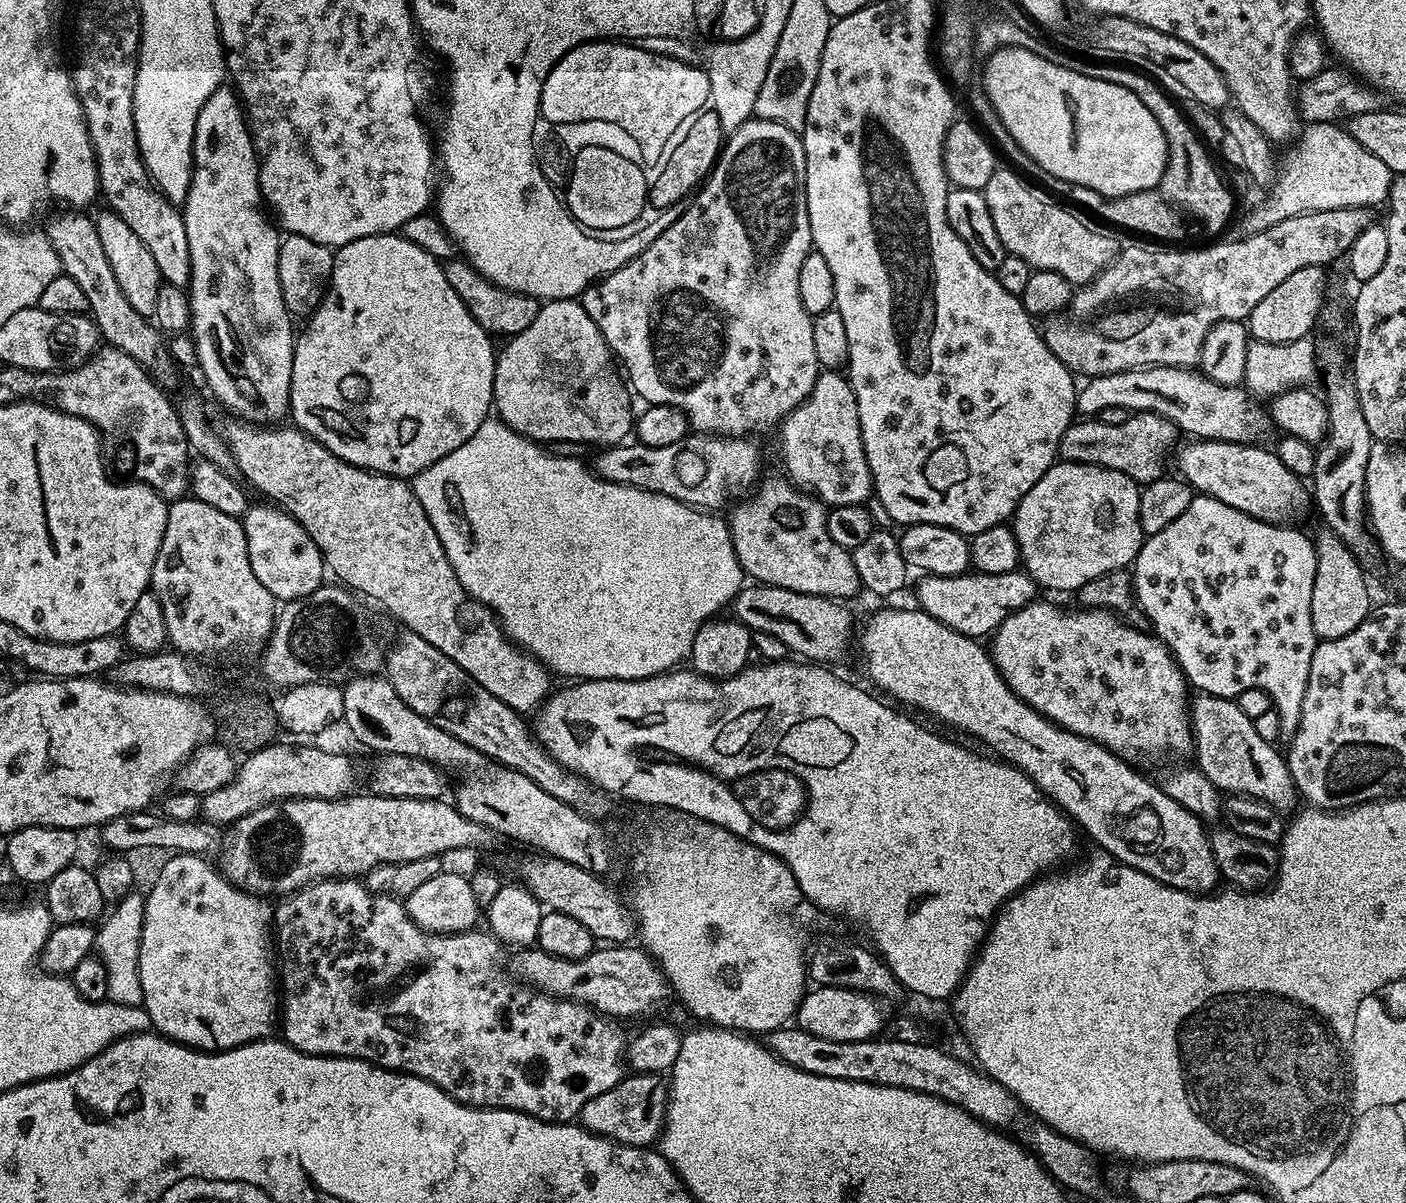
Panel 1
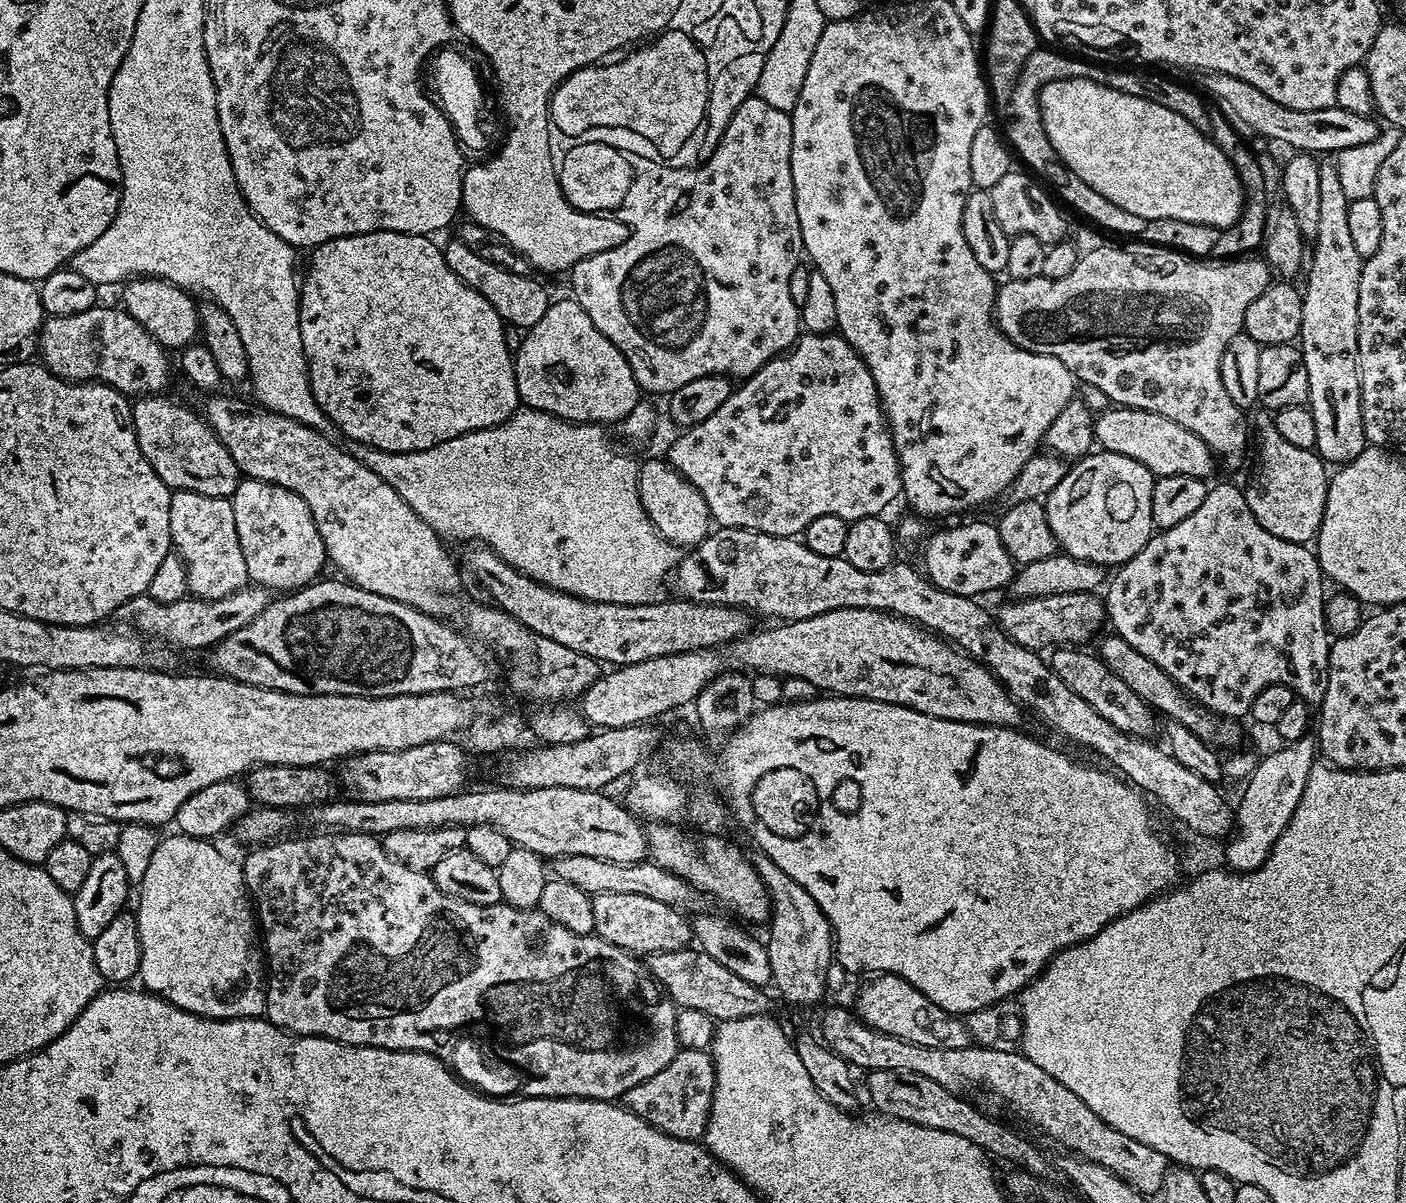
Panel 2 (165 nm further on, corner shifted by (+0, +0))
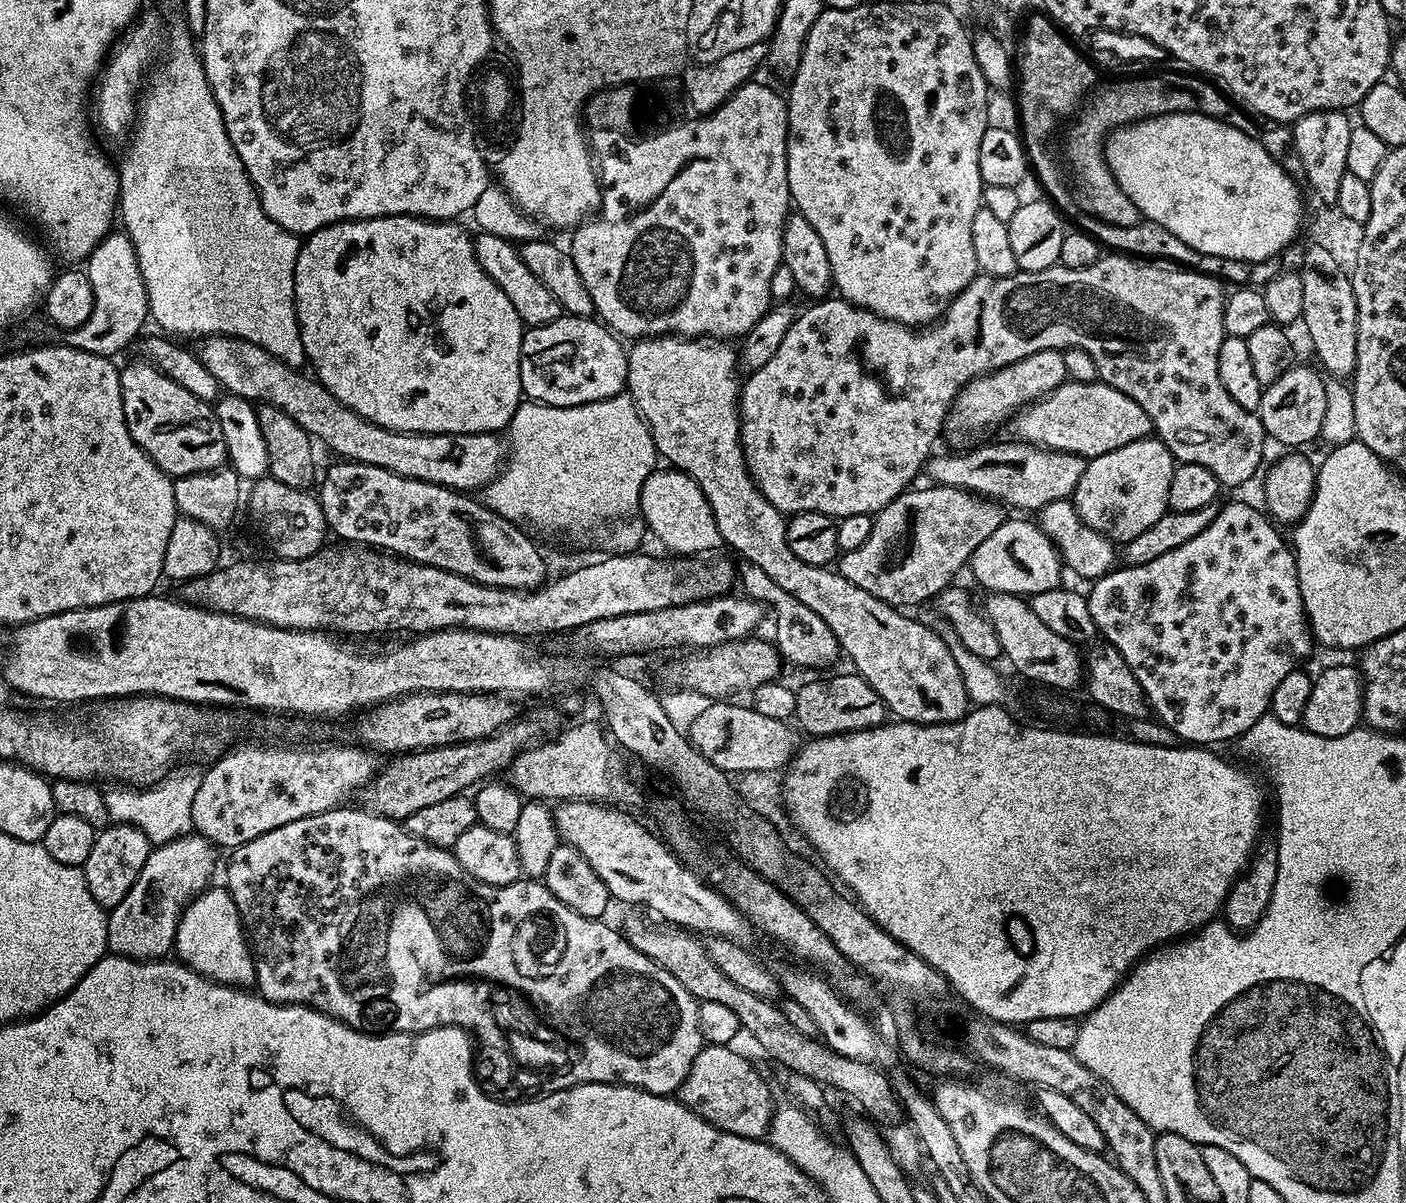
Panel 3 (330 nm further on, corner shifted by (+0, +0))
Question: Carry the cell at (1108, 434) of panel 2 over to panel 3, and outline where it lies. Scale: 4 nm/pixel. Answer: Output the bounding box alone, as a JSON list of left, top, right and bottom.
[1011,378,1153,458]

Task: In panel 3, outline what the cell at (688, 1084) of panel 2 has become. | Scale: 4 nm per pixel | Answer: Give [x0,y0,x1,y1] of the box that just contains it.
[678,1043,772,1140]

